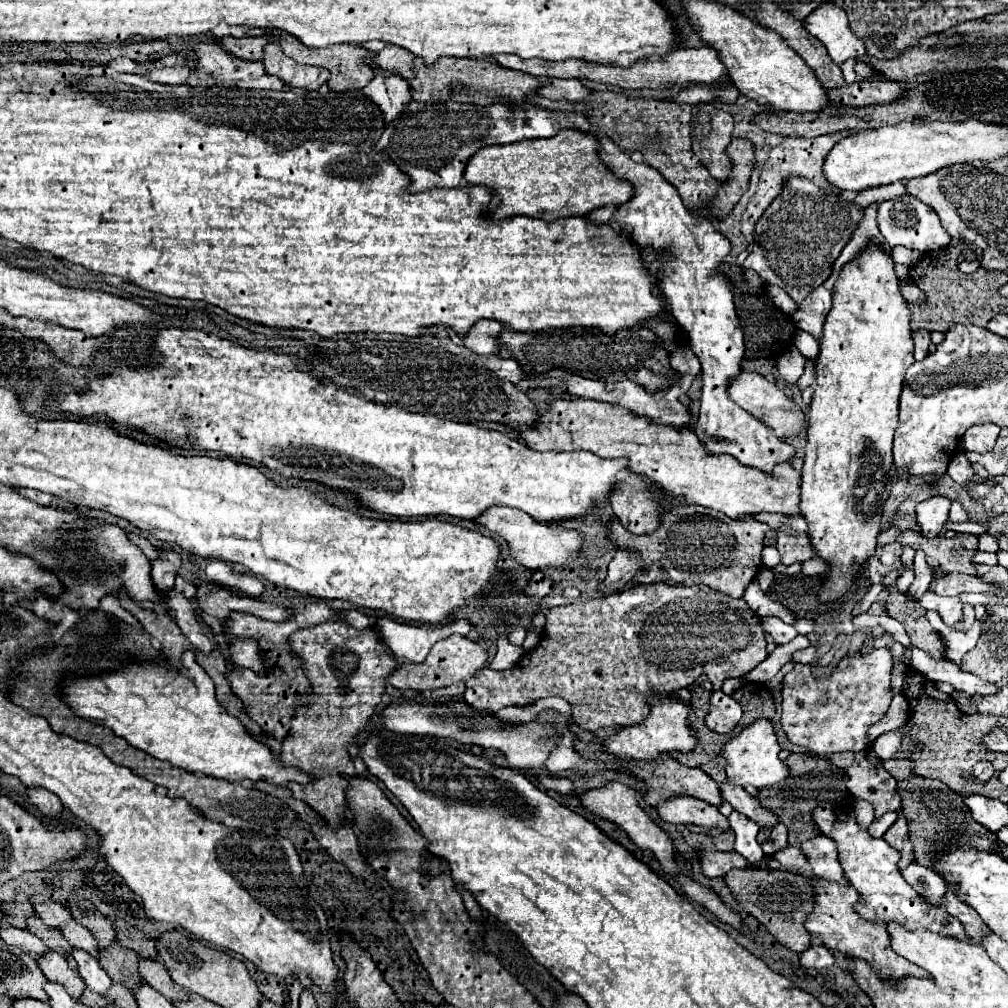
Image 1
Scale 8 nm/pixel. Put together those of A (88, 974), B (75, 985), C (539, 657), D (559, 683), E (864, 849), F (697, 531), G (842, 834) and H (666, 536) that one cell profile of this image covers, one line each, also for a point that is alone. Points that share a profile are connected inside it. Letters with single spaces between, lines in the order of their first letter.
A
B
C D
E G
F H

